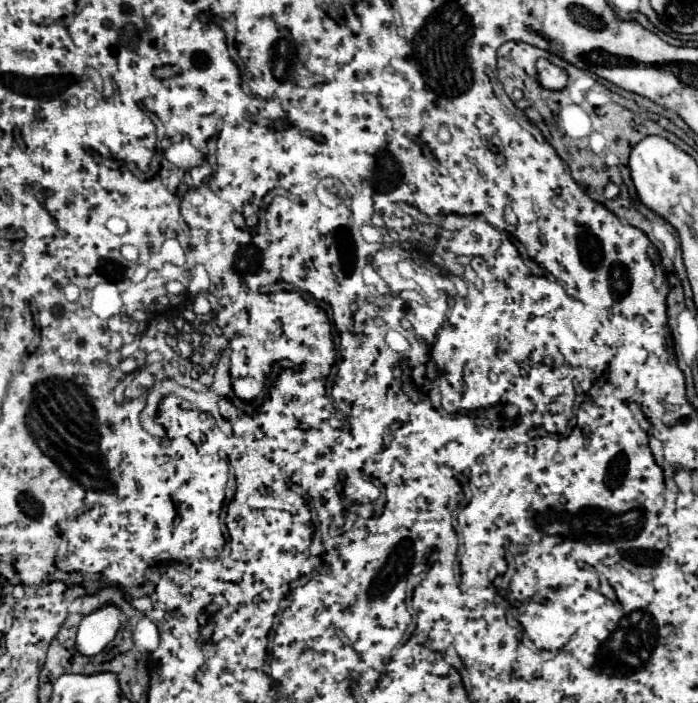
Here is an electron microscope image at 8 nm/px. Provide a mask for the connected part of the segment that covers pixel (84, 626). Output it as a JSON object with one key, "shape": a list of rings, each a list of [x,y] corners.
{"shape":[[[105,606],[89,616],[83,618],[79,624],[75,650],[83,656],[95,656],[99,654],[107,644],[113,642],[121,622],[119,622],[119,610],[115,606]]]}

